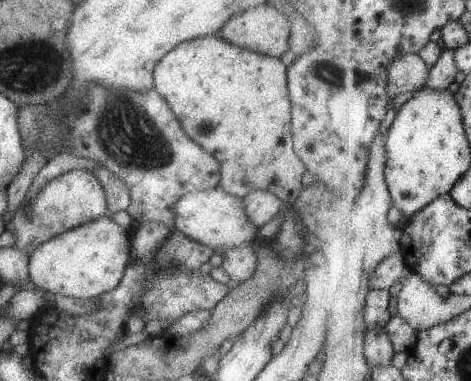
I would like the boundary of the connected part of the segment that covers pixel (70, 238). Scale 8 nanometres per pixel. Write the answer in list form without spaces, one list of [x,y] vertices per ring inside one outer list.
[[[109,214],[68,229],[40,243],[30,253],[27,264],[30,286],[75,299],[96,298],[112,291],[121,282],[123,272],[132,260],[128,239],[127,231],[114,223]]]

